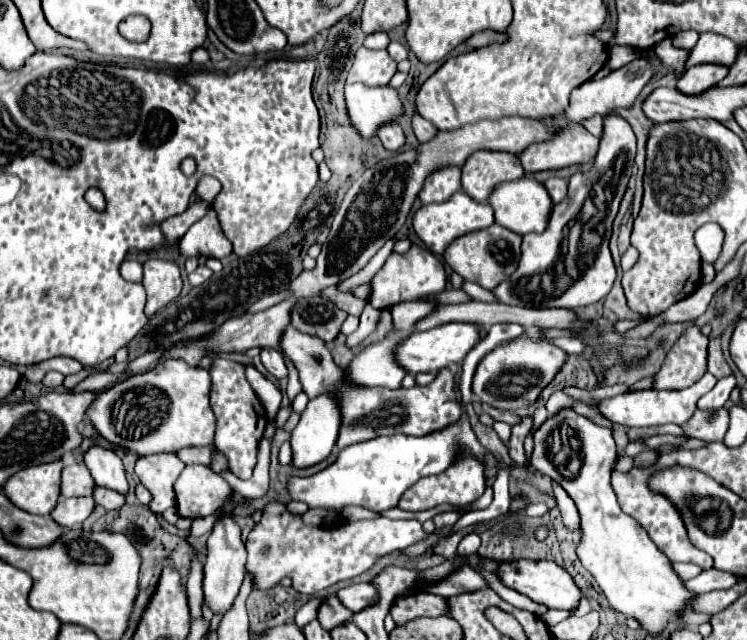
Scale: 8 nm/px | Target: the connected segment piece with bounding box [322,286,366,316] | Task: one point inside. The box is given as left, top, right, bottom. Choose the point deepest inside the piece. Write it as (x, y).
(349, 303)

